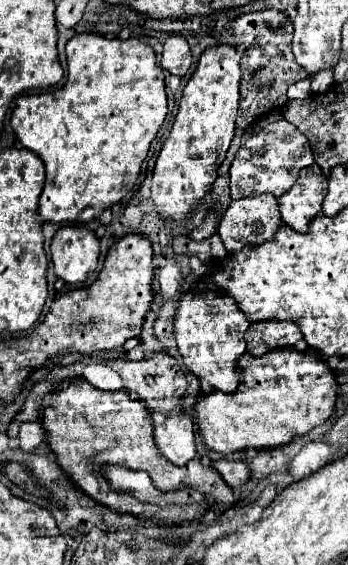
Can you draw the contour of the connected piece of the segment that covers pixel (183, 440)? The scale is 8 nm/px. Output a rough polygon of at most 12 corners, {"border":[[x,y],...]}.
{"border":[[173,412],[153,430],[175,466],[195,458],[193,418]]}

